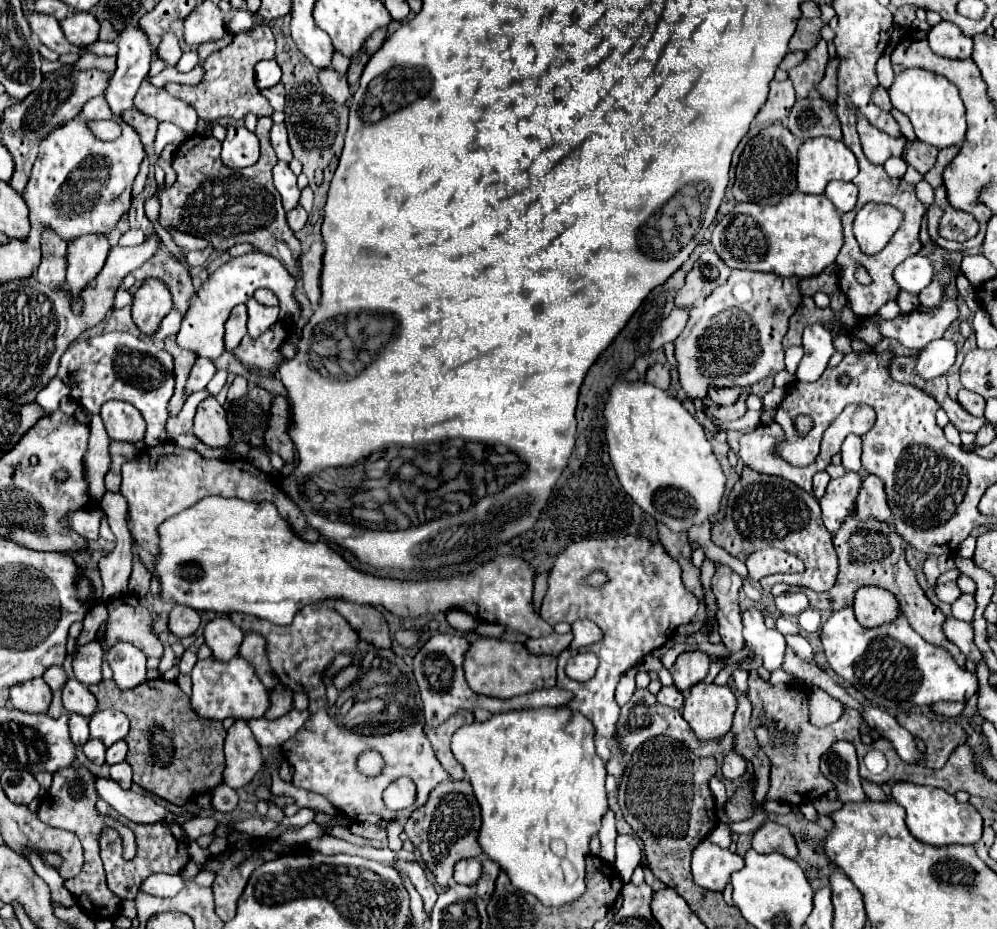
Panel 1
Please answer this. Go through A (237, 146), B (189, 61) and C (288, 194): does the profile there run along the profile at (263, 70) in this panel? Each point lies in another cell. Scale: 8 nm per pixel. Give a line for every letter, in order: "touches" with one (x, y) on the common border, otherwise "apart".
A: apart
B: apart
C: apart

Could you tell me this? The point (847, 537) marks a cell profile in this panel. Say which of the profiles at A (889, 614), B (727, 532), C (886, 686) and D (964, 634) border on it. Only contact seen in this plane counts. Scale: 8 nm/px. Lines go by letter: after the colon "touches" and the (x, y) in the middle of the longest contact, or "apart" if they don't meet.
A: touches (878, 587)
B: touches (806, 586)
C: touches (930, 641)
D: touches (952, 642)

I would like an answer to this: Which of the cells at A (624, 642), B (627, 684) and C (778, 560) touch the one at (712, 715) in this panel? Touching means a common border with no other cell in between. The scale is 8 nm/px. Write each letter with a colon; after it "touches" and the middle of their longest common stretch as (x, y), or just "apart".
A: apart
B: apart
C: apart

